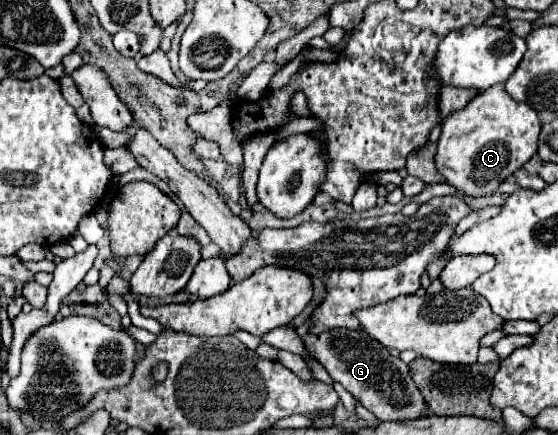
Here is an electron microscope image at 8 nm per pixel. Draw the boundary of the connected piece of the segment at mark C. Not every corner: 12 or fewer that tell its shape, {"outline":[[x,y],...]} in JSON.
{"outline":[[503,84],[441,124],[439,174],[495,192],[537,154],[539,116]]}

